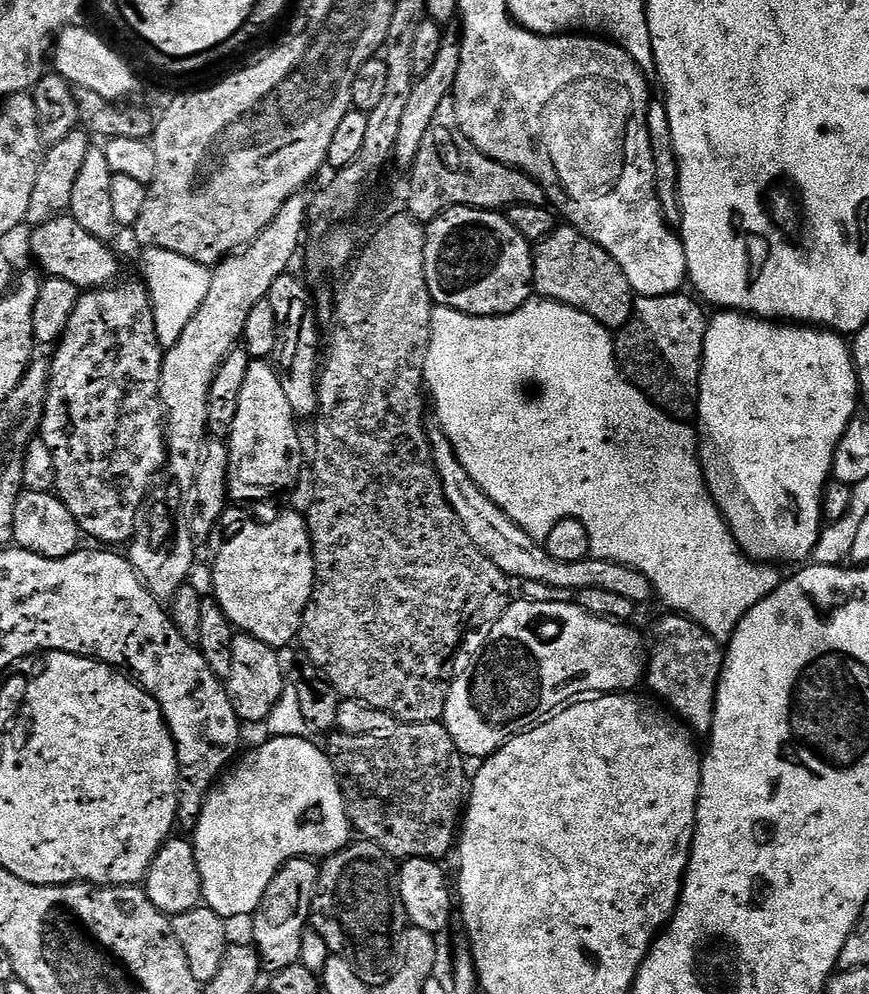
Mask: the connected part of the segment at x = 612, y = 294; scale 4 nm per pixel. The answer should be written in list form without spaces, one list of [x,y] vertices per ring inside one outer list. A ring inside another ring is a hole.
[[[571,226],[557,227],[535,249],[534,288],[541,297],[569,304],[609,330],[619,330],[632,313],[634,293],[618,262]]]

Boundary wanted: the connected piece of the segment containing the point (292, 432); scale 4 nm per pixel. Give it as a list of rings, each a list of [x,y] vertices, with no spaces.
[[[253,360],[242,382],[242,394],[238,398],[238,414],[226,438],[228,446],[228,494],[236,500],[268,500],[275,492],[284,492],[296,484],[300,471],[305,471],[304,448],[300,445],[300,432],[296,429],[298,417],[290,410],[290,402],[282,390],[280,376],[268,360]]]

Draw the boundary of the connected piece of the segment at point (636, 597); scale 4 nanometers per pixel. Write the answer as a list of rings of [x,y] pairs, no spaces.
[[[429,423],[427,430],[432,451],[432,468],[442,482],[442,494],[446,494],[446,502],[450,502],[450,510],[458,514],[458,522],[462,522],[462,530],[470,534],[470,542],[474,542],[474,546],[478,546],[478,550],[482,550],[482,554],[486,554],[486,558],[490,558],[490,562],[498,566],[498,570],[502,570],[516,582],[529,580],[545,583],[546,586],[554,586],[574,593],[591,588],[607,590],[621,595],[622,598],[630,598],[630,602],[638,606],[644,606],[648,599],[653,599],[654,589],[646,574],[630,566],[622,566],[613,560],[595,558],[578,562],[558,562],[550,558],[543,543],[530,538],[530,534],[526,534],[526,530],[522,530],[518,522],[511,520],[506,510],[499,508],[482,490],[482,486],[474,482],[474,478],[470,478],[470,473],[467,472],[466,466],[462,466],[450,438],[442,431],[439,423]]]

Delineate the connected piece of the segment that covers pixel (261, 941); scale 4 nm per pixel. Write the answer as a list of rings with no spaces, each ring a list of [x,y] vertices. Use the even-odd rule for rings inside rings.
[[[312,858],[286,862],[270,882],[263,904],[251,917],[253,945],[260,953],[260,963],[269,973],[286,970],[286,966],[301,963],[304,952],[304,931],[307,933],[312,919],[312,903],[318,890],[320,864]]]

